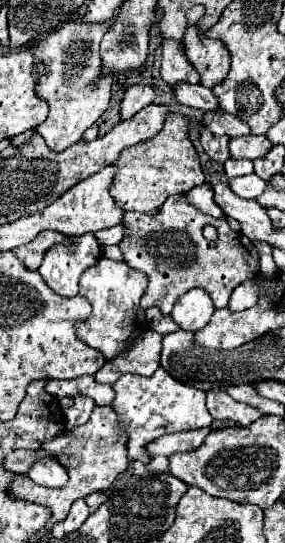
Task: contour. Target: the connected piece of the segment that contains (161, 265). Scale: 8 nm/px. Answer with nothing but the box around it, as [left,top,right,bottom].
[118,195,260,315]

